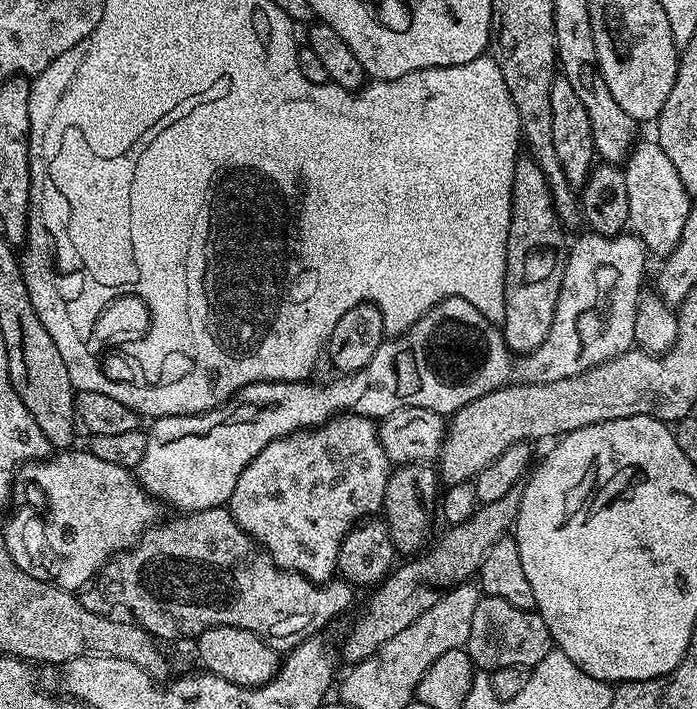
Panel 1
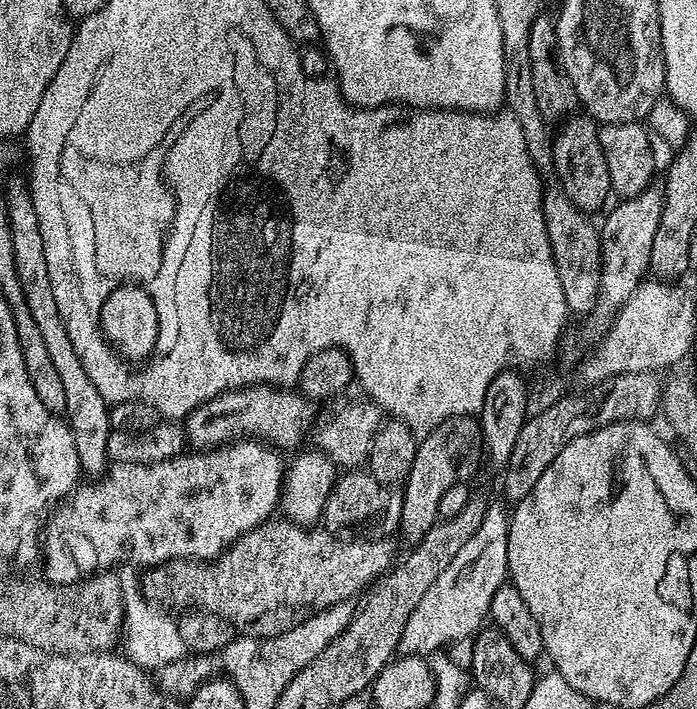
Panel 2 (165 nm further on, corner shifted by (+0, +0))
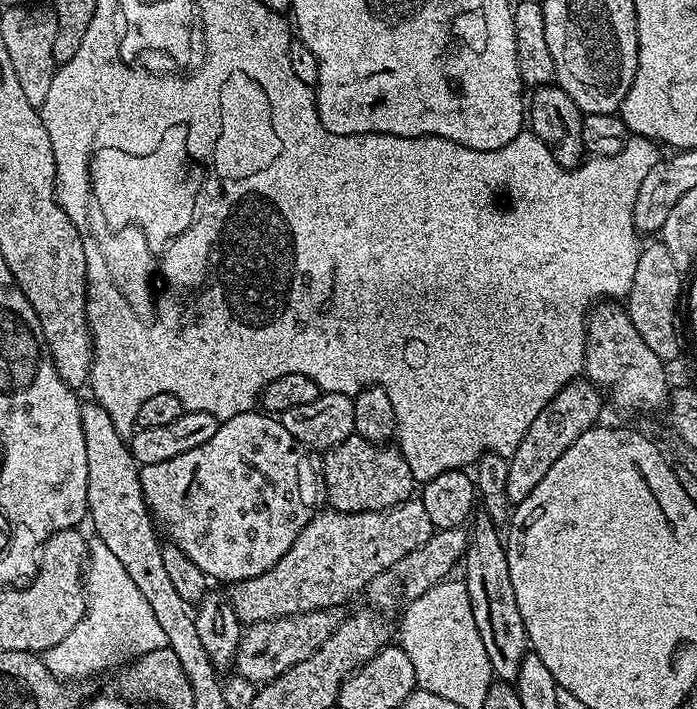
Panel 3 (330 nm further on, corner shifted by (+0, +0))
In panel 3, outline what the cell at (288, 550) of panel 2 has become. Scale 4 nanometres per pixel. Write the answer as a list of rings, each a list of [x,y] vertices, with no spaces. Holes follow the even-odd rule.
[[[418,498],[402,502],[386,512],[338,512],[335,508],[325,507],[312,516],[310,522],[306,522],[298,538],[294,538],[294,546],[290,546],[290,550],[286,550],[286,554],[282,554],[282,558],[278,558],[278,562],[274,562],[274,566],[266,570],[266,574],[258,574],[258,578],[238,580],[231,585],[230,599],[234,614],[238,614],[241,625],[247,626],[303,612],[339,609],[339,604],[346,603],[359,592],[361,595],[368,583],[390,566],[394,566],[394,562],[418,550],[418,546],[422,546],[433,531],[426,506]]]

